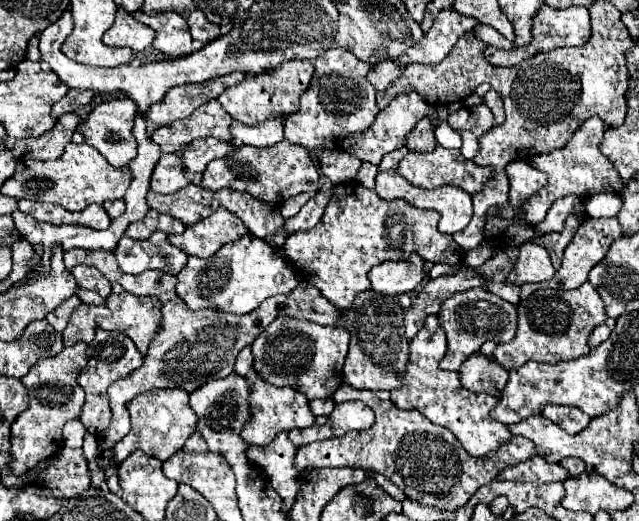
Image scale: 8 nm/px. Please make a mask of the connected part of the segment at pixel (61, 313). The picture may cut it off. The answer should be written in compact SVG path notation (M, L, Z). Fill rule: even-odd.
M73 294L73 296L67 298L65 302L61 302L53 312L47 314L47 322L49 322L57 332L61 332L61 330L67 326L69 318L71 318L71 314L73 314L73 310L75 310L75 306L79 306L79 304L81 304L81 300Z

